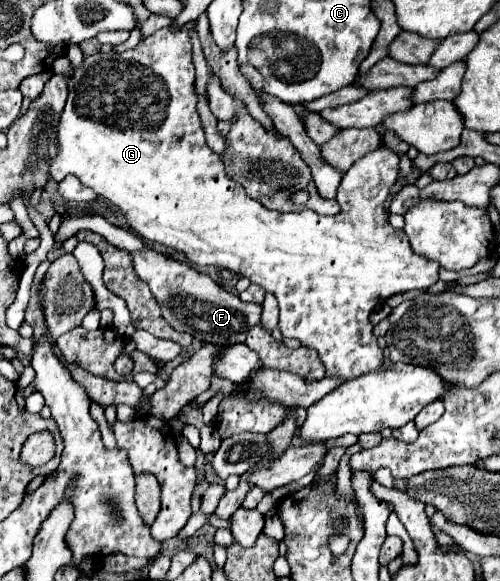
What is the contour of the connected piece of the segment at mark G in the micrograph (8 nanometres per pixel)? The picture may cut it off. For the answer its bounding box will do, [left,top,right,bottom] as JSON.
[50,27,438,381]

